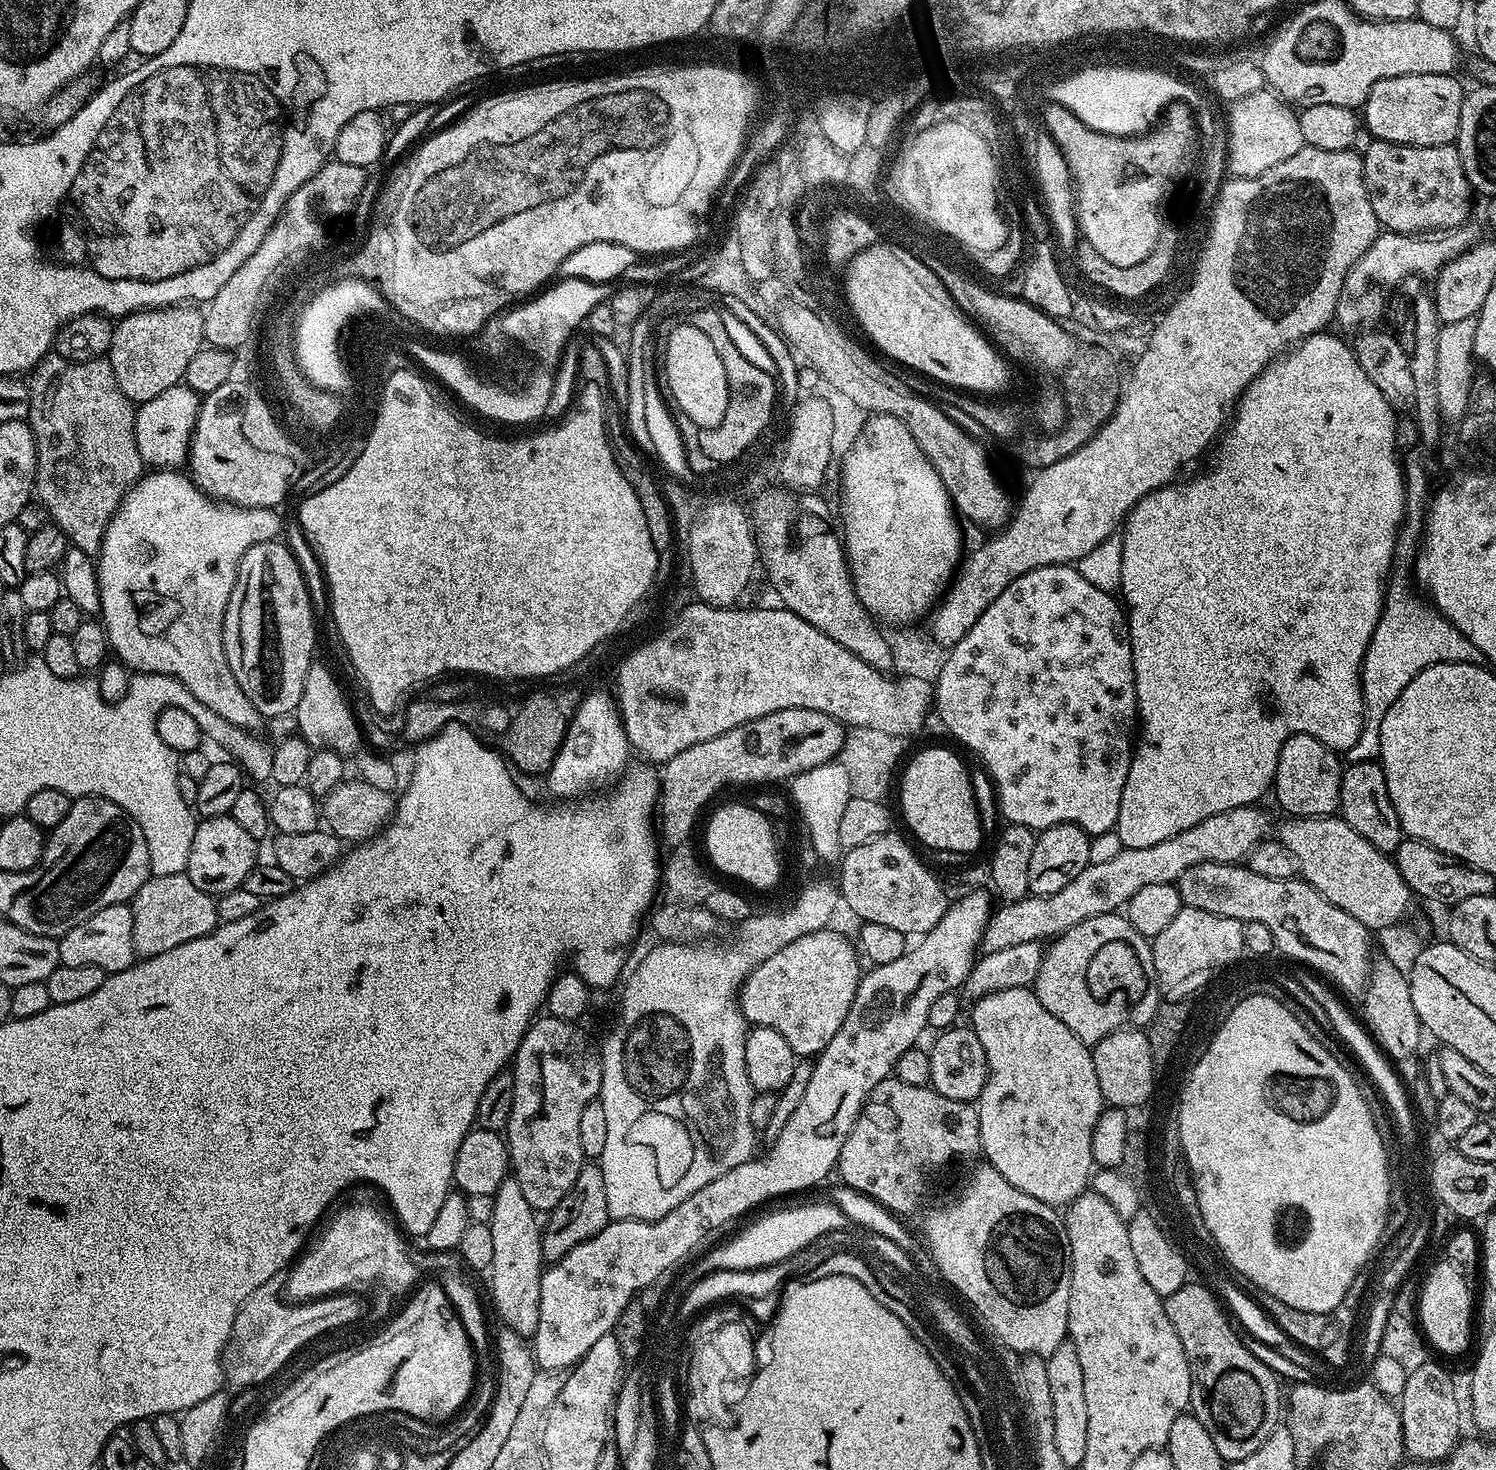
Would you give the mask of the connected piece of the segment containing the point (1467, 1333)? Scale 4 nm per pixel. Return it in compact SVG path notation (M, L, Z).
M1439 1262L1428 1272L1419 1289L1418 1324L1427 1343L1448 1356L1456 1356L1468 1348L1472 1336L1472 1292L1470 1281L1462 1278L1454 1266Z

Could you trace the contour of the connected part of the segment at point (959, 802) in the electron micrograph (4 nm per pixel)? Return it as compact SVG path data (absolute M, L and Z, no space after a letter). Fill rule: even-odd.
M924 748L908 764L904 777L899 777L900 812L908 828L930 848L933 853L940 850L956 850L975 854L980 848L984 832L980 829L980 812L976 809L976 796L972 793L972 780L964 764L948 748Z

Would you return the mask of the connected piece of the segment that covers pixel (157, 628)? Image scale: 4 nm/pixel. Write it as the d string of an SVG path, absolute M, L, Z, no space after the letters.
M152 470L140 477L110 518L96 560L99 619L115 659L133 673L153 672L178 678L202 706L214 710L237 728L260 730L265 717L246 698L230 670L224 649L224 619L242 558L250 546L275 540L281 534L276 508L237 508L213 500L180 470Z

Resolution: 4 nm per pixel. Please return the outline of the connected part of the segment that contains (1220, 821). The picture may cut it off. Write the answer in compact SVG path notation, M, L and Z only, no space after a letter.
M1247 804L1214 814L1214 818L1206 818L1198 822L1198 826L1190 826L1190 830L1182 830L1182 834L1174 834L1174 838L1166 838L1166 842L1141 848L1121 847L1120 852L1106 862L1090 862L1086 870L1082 870L1074 882L1066 882L1058 894L1029 894L1021 900L1001 903L988 920L982 941L983 951L1006 950L1006 946L1035 940L1051 941L1078 926L1078 922L1086 922L1086 918L1098 918L1107 912L1119 913L1145 886L1154 886L1158 882L1176 884L1190 866L1198 866L1202 862L1239 864L1247 861L1249 854L1264 843L1269 835L1267 832L1267 814L1260 806Z

